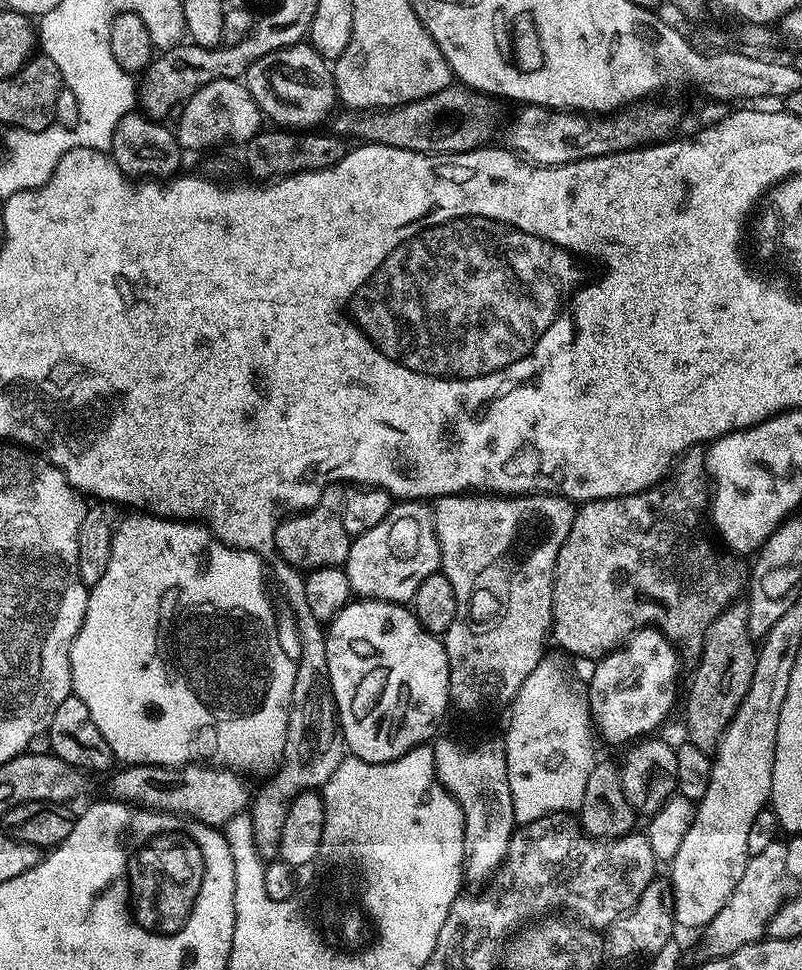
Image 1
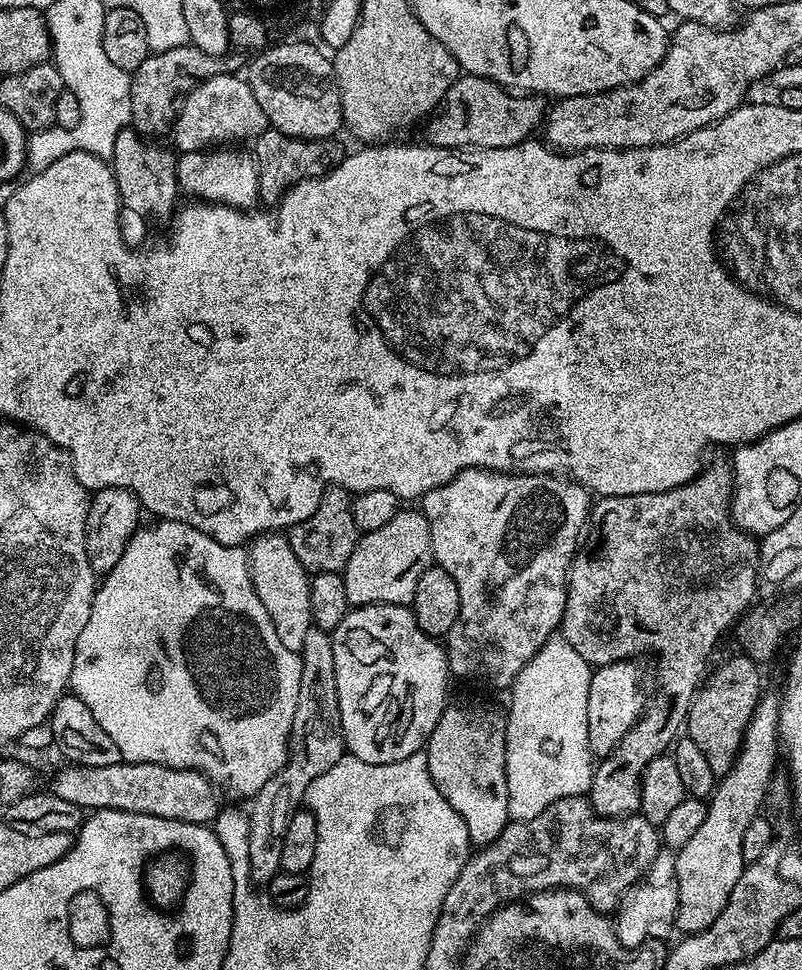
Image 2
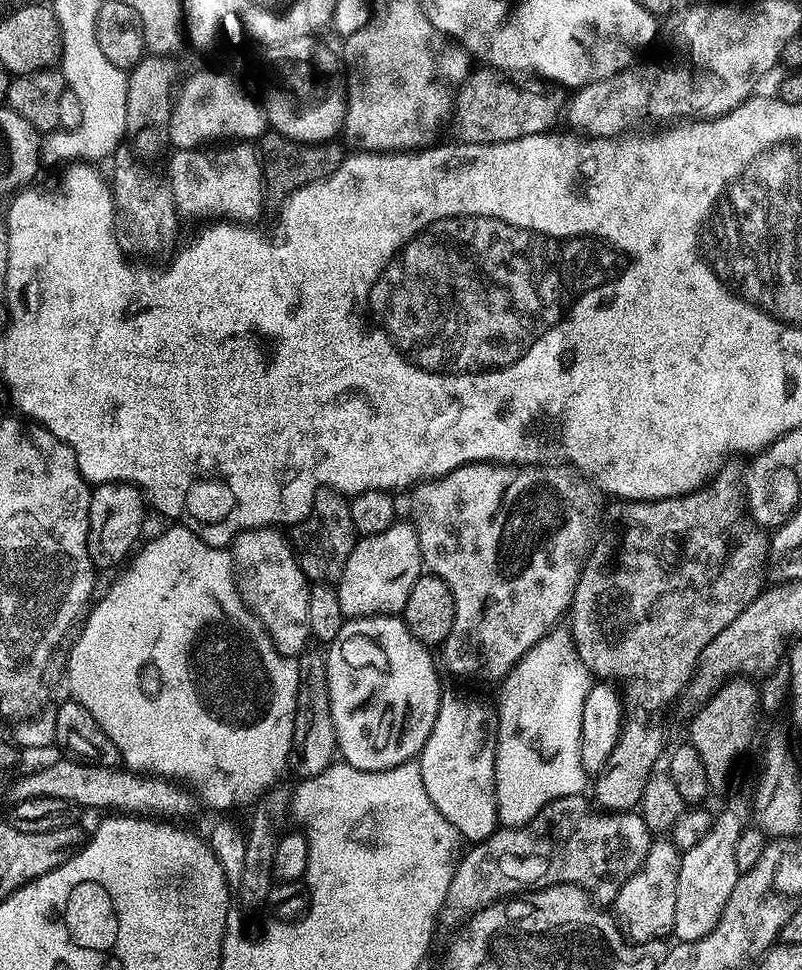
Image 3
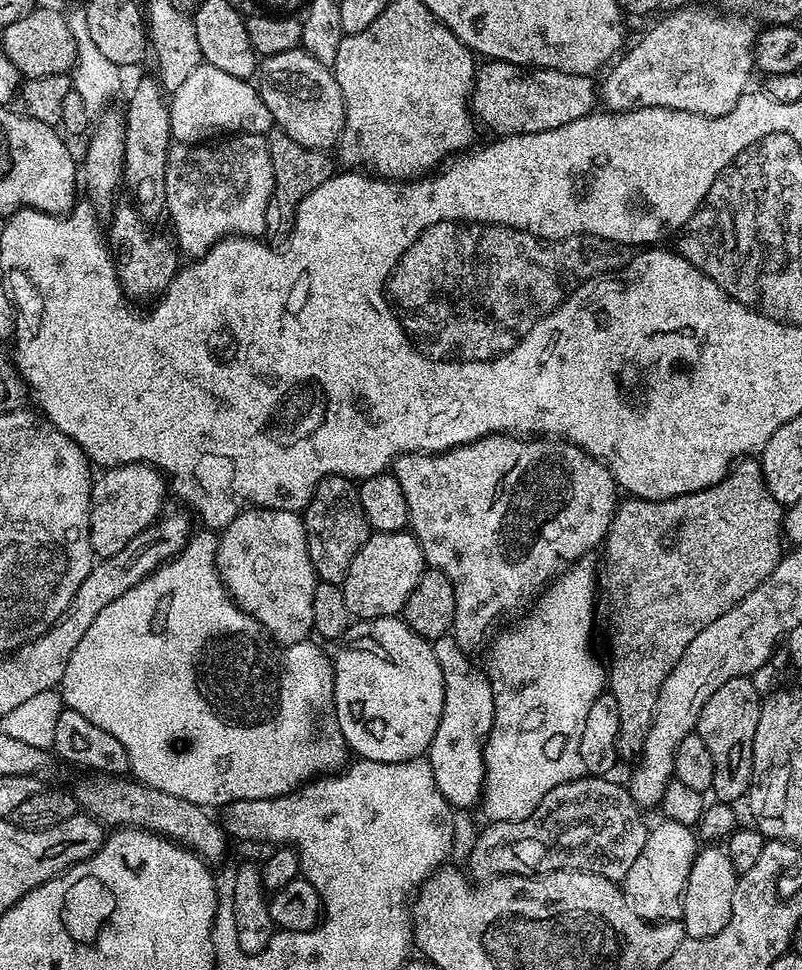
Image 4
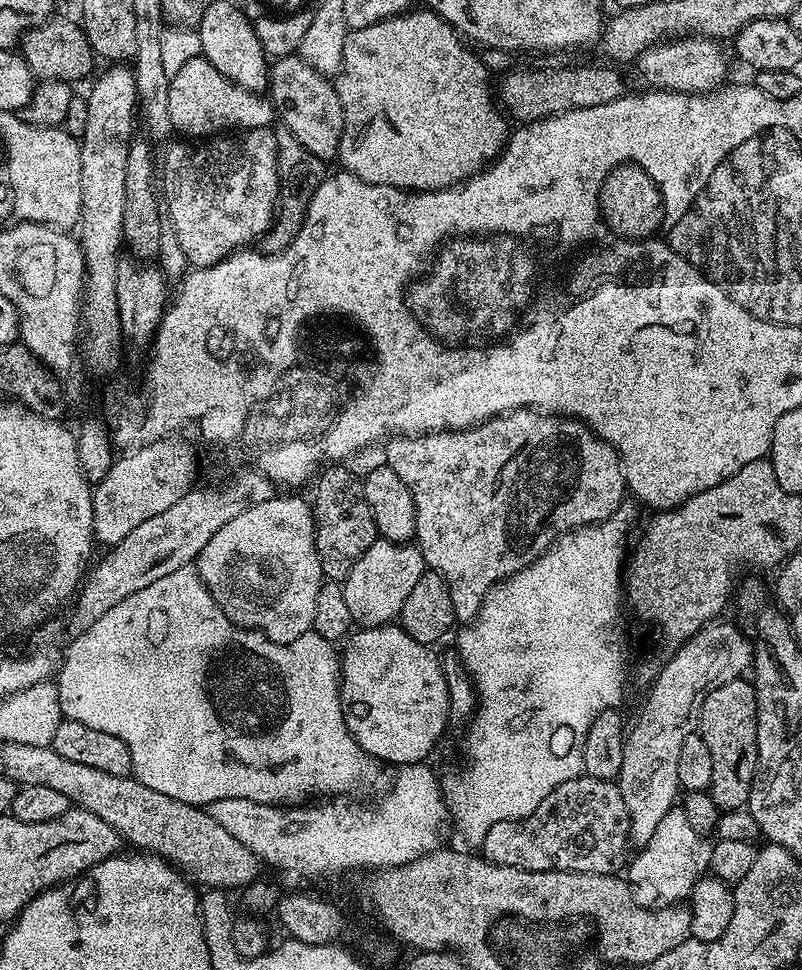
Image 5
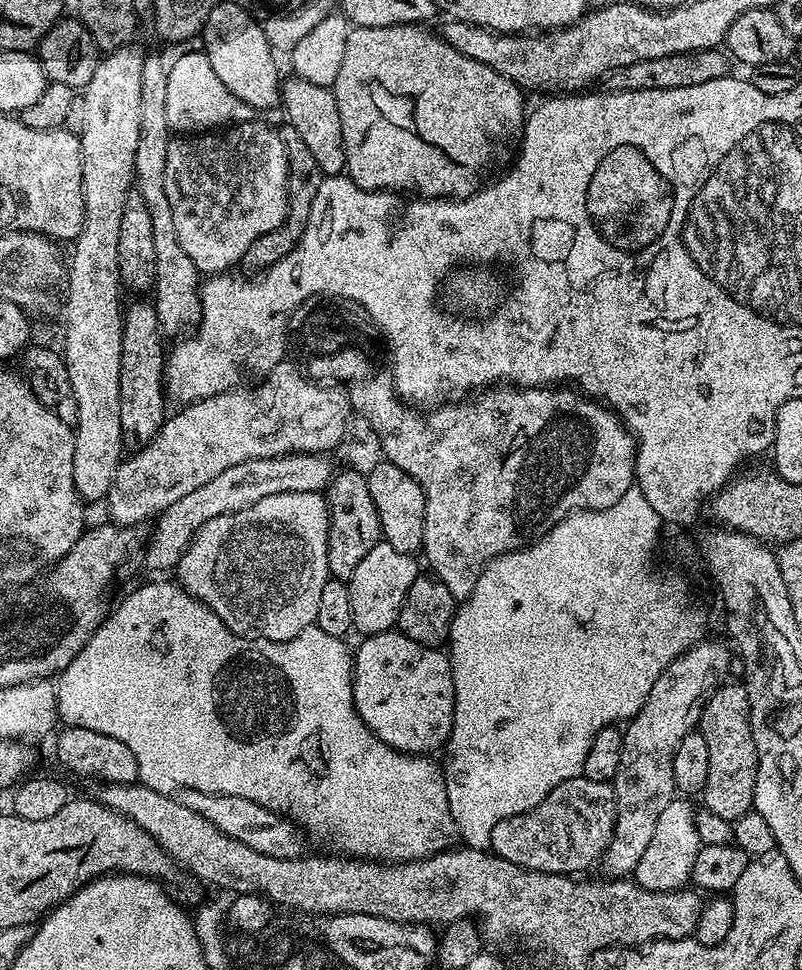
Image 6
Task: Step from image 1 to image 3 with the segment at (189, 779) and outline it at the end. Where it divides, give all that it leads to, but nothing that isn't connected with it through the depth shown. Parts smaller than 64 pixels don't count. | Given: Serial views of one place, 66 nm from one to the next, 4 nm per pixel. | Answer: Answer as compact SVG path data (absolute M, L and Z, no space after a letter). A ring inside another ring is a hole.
M75 758L63 759L18 777L8 788L9 801L49 796L50 798L62 798L81 809L112 808L108 810L117 810L122 814L131 810L140 810L136 808L153 808L156 812L184 814L192 808L191 798L183 792L185 789L171 779L125 770L120 766L107 768L97 764L86 764Z

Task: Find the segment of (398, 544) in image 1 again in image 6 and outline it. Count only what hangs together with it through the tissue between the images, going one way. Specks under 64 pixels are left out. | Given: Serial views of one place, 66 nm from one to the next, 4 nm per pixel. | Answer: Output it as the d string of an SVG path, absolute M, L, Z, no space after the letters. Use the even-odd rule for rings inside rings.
M381 542L366 554L366 558L362 558L362 562L358 562L354 574L346 581L350 590L352 626L357 633L373 636L379 632L391 632L397 627L406 594L410 594L410 586L414 586L422 572L416 559L415 555L407 556L402 550L394 550L394 546Z

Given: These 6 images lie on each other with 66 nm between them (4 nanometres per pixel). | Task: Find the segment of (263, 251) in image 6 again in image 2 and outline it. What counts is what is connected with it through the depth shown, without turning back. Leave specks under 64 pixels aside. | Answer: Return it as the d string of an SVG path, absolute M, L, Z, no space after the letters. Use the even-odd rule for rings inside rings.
M268 127L261 136L256 137L250 151L256 160L258 170L258 186L260 187L260 200L276 206L284 198L284 193L289 192L295 184L303 180L319 180L333 172L344 161L346 149L339 144L339 139L307 140L294 138L290 134L282 134L282 130Z

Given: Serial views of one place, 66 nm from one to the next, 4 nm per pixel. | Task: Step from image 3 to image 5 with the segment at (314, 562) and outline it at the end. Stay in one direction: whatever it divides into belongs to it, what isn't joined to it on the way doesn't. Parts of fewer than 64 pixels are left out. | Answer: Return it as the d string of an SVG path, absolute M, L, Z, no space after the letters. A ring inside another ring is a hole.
M328 466L316 480L316 493L310 496L312 517L316 523L316 549L318 562L322 566L324 580L343 582L354 570L354 562L370 550L378 538L374 526L374 514L366 502L364 486L359 475L348 469L348 466Z

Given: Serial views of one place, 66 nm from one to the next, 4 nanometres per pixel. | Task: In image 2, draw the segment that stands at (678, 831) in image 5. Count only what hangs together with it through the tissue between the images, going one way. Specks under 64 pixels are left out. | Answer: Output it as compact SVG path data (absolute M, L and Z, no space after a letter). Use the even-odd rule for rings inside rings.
M661 850L642 879L624 893L614 916L616 936L628 948L647 945L648 940L664 940L676 928L678 910L678 882L676 881L676 857L671 851Z

